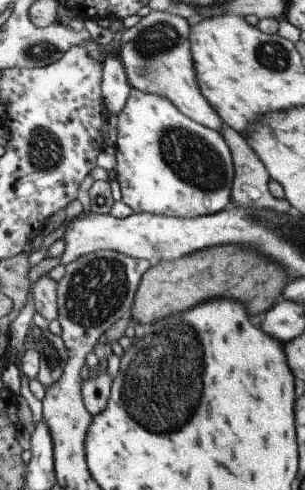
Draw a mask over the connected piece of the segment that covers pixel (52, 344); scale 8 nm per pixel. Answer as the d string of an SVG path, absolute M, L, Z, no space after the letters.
M30 324L26 335L27 332L32 335L31 347L41 351L35 378L42 387L47 388L54 381L58 381L67 360L67 352L60 336L52 334L48 329L40 330Z

